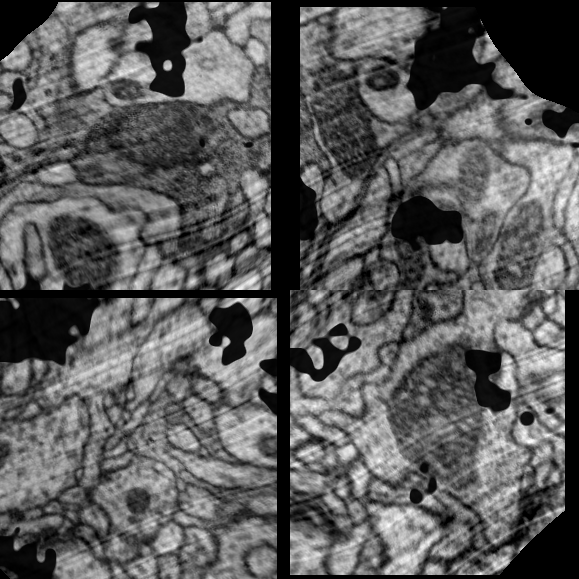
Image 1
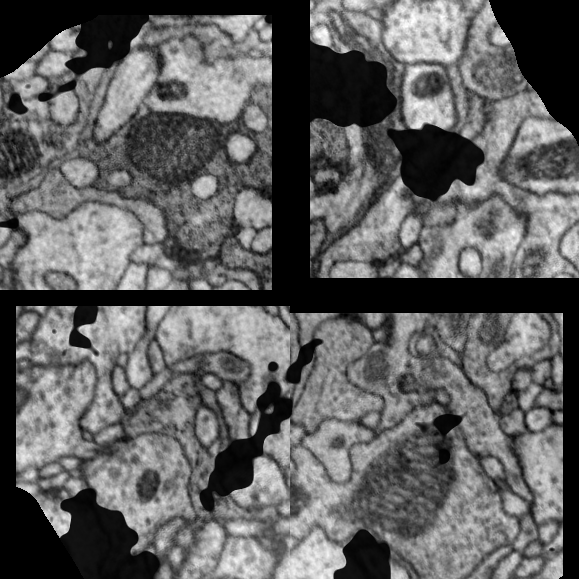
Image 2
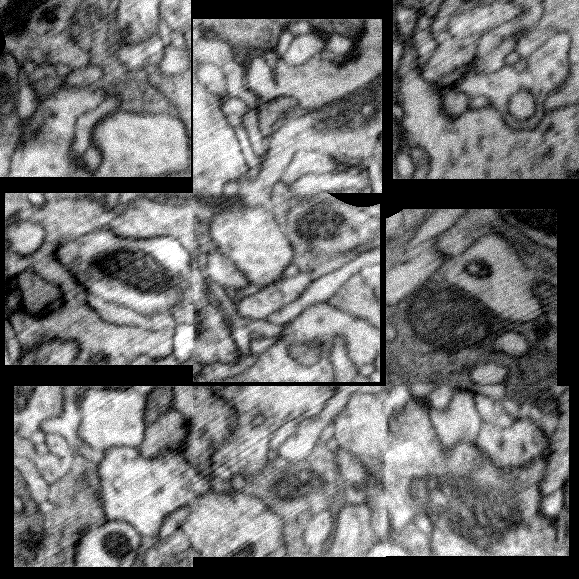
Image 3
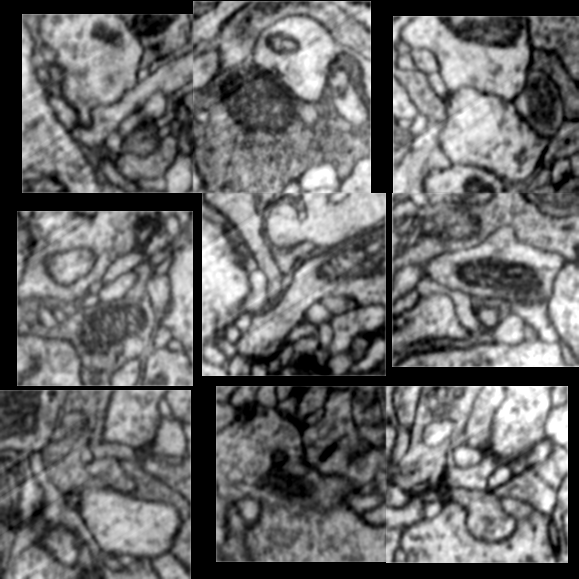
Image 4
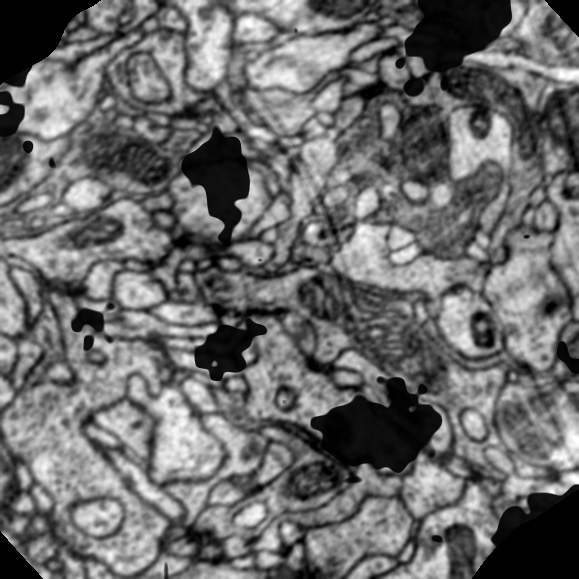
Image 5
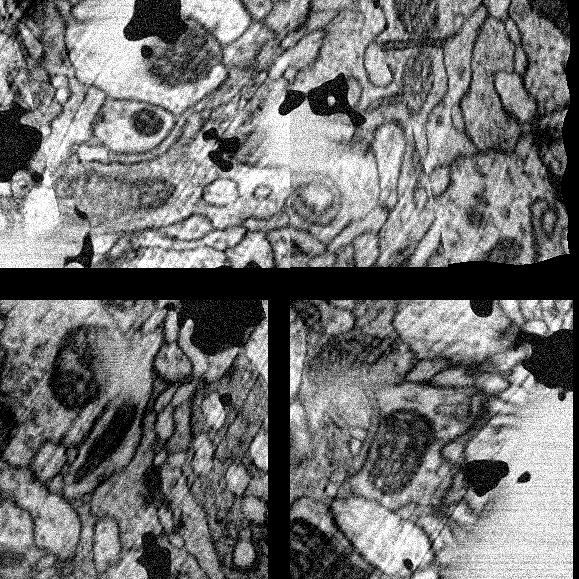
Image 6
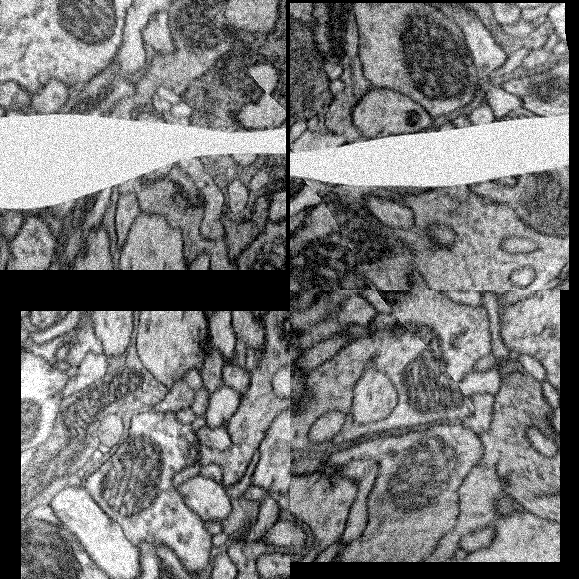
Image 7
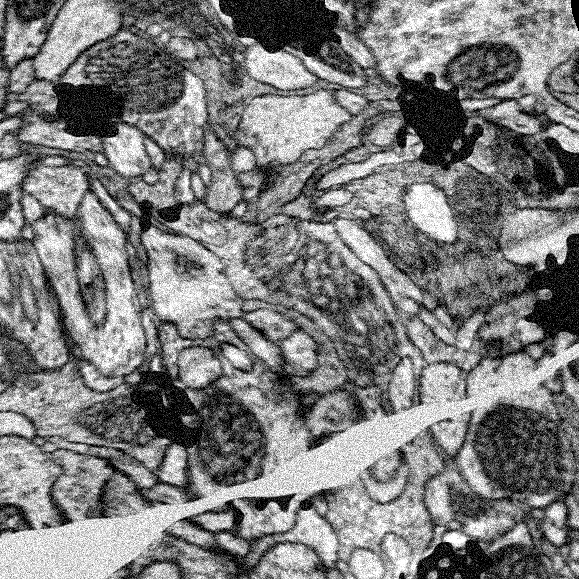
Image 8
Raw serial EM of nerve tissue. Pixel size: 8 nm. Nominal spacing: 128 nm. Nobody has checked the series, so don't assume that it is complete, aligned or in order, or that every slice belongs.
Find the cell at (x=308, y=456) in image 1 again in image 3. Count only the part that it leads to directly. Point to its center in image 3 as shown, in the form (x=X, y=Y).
(x=388, y=406)

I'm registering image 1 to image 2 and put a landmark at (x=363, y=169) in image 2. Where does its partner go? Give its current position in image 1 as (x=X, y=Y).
(x=337, y=162)

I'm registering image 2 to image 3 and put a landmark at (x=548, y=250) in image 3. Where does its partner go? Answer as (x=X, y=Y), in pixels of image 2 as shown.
(x=211, y=35)

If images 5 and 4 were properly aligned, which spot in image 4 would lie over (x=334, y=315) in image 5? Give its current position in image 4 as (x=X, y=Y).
(x=353, y=269)

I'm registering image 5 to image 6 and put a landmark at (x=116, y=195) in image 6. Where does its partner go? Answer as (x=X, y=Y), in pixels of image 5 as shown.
(x=396, y=335)

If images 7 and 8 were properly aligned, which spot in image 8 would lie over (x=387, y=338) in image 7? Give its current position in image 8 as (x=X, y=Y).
(x=259, y=365)

